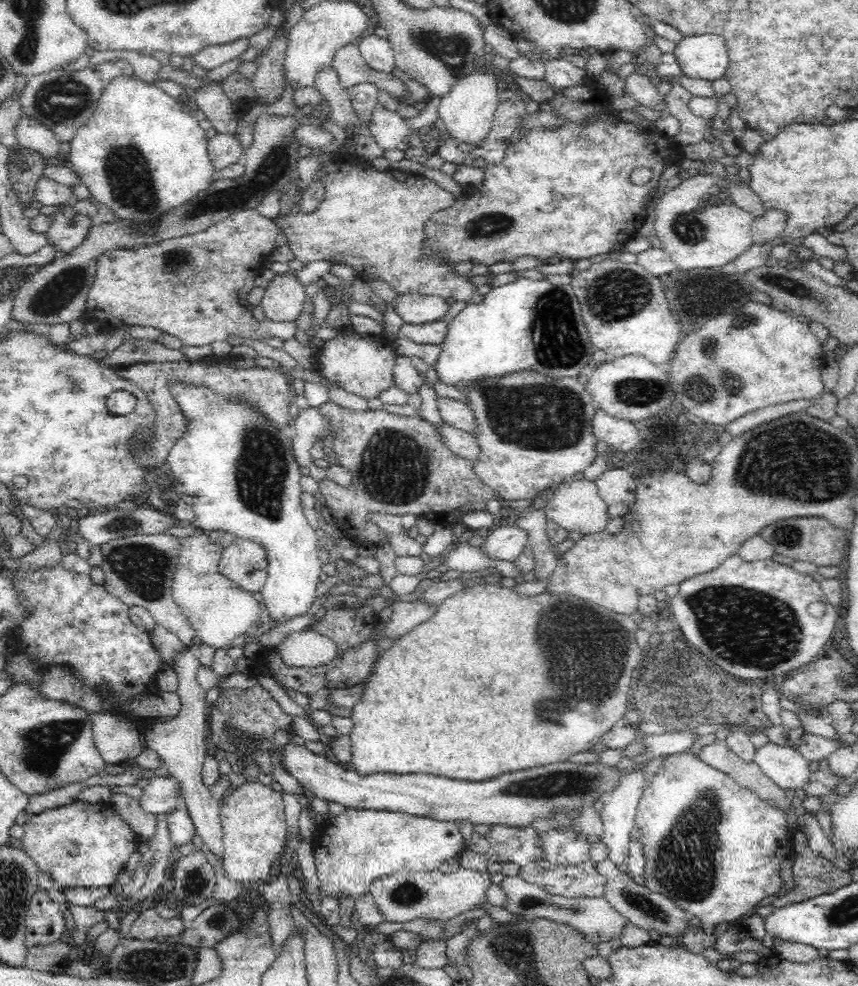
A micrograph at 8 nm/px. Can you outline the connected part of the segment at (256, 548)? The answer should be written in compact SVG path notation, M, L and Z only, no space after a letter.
M234 538L223 550L218 571L242 590L258 592L268 578L269 556L260 543Z

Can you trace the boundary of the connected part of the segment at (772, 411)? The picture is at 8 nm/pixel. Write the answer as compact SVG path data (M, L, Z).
M798 399L784 404L765 406L732 420L724 428L727 430L727 436L740 435L762 423L770 422L771 419L784 418L788 414L794 414L795 411L807 410L810 404L812 404L812 399Z

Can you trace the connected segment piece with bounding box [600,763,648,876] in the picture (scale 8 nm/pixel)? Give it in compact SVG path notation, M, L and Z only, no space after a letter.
M634 763L634 766L630 772L623 774L623 778L614 788L614 792L604 800L604 806L600 812L603 822L603 835L600 839L608 849L609 859L616 865L616 868L628 876L631 876L630 871L628 871L628 861L626 861L630 832L635 827L634 818L637 804L648 780L643 776L643 769L638 767L638 763Z

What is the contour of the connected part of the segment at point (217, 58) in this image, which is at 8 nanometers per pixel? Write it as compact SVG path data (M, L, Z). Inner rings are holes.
M239 39L224 45L208 46L193 57L193 65L206 71L214 70L227 62L233 61L247 48L248 39Z

